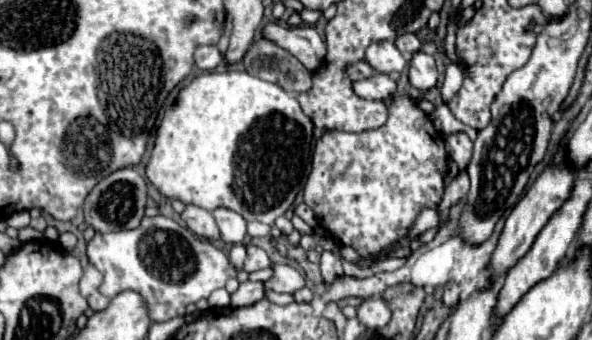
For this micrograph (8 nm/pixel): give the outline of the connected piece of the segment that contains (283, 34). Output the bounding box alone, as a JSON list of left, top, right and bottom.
[264,22,326,72]

